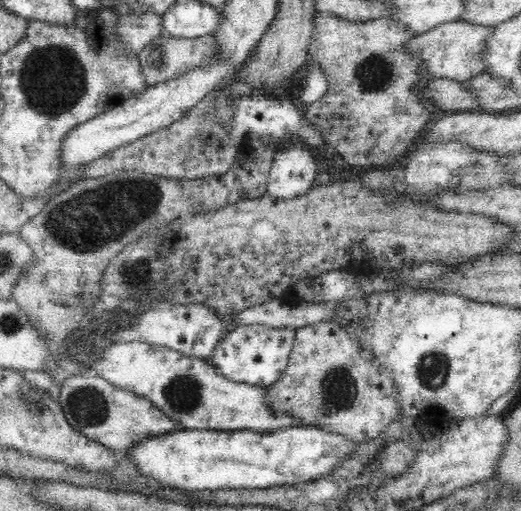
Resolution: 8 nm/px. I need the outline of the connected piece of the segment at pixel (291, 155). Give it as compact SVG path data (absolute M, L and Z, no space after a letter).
M301 144L278 149L272 162L265 195L273 199L291 200L312 189L317 164L314 154Z

